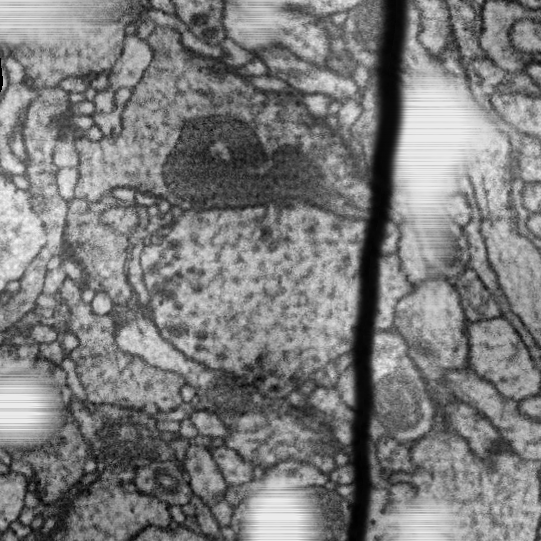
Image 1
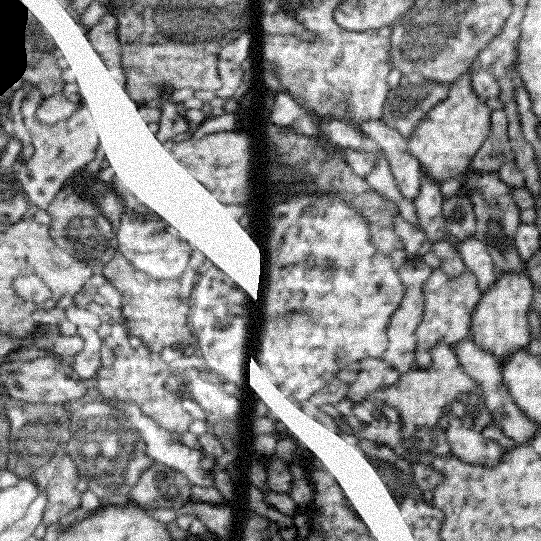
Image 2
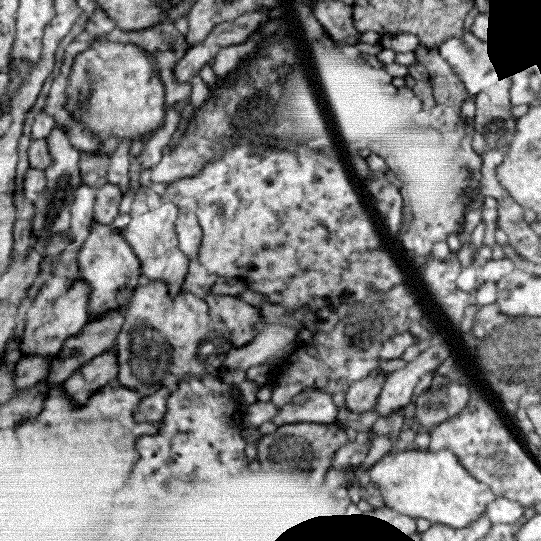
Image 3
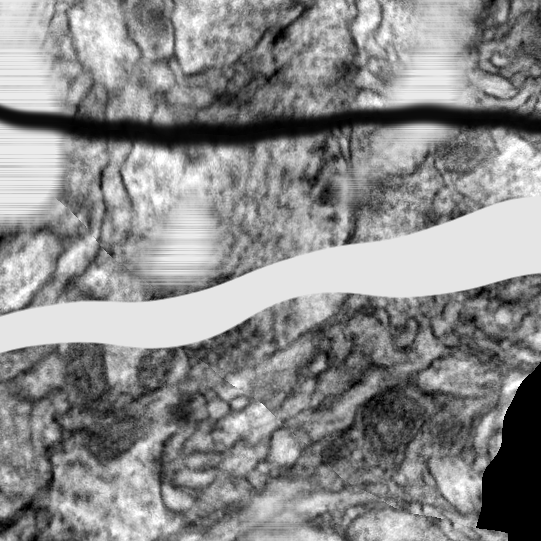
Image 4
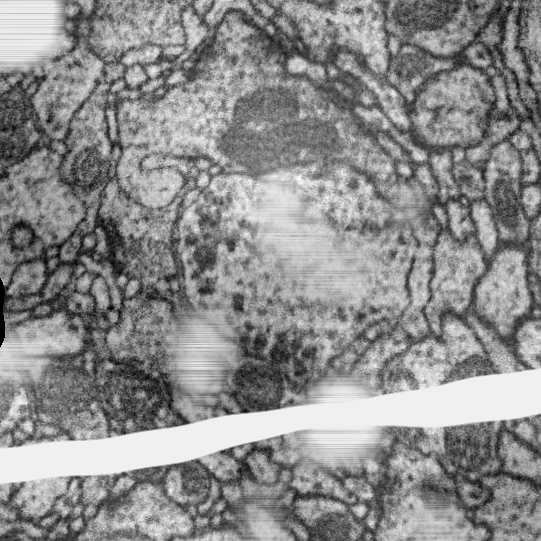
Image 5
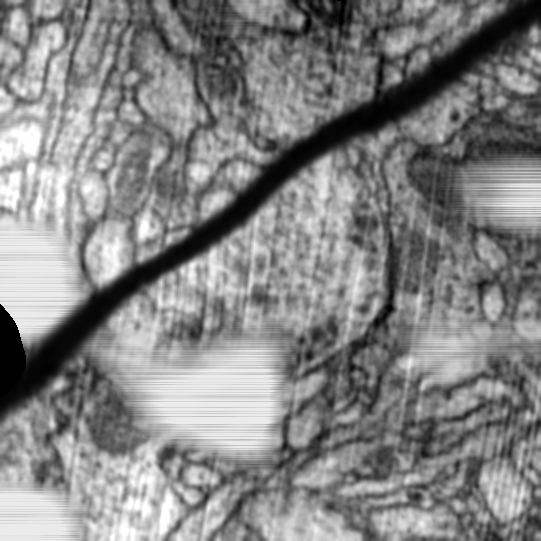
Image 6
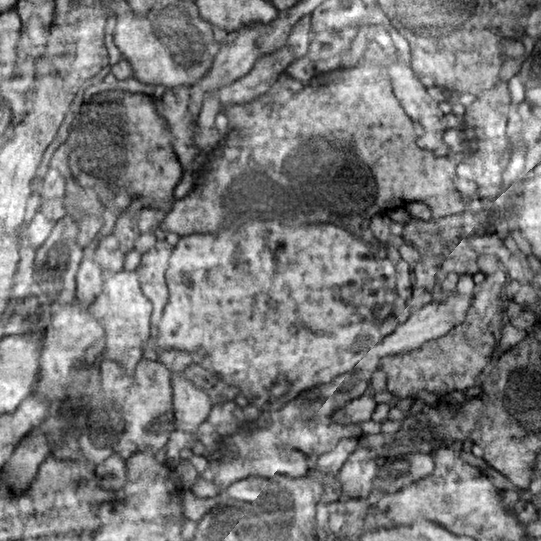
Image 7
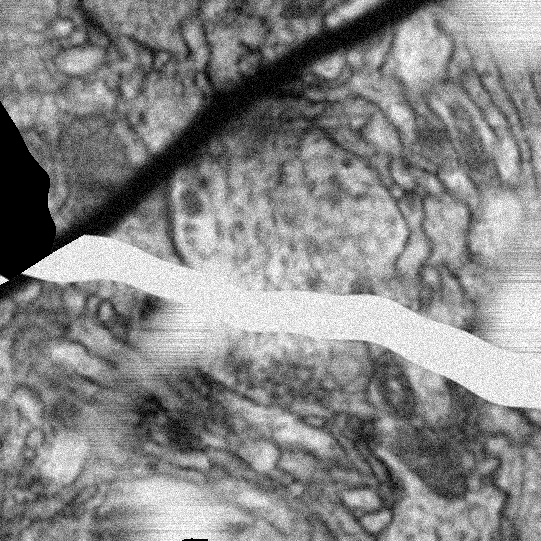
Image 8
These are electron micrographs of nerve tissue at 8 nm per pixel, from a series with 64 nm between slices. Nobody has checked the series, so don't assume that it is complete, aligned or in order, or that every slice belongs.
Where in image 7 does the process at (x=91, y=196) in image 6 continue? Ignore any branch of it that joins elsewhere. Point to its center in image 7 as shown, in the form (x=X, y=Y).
(x=39, y=228)

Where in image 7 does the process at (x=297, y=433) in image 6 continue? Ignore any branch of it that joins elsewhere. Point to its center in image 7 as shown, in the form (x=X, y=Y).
(x=330, y=465)

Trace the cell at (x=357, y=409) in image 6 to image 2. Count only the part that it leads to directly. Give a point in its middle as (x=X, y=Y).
(x=209, y=445)

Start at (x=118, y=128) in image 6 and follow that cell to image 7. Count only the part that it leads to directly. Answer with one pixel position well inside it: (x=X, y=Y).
(x=52, y=187)

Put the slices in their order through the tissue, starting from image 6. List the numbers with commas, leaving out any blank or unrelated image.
6, 8, 4, 2, 5, 3, 1, 7

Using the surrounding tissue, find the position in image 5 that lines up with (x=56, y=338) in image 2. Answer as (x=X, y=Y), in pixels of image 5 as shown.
(x=71, y=293)

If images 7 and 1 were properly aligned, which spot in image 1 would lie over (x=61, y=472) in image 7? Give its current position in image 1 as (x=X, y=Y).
(x=448, y=457)

